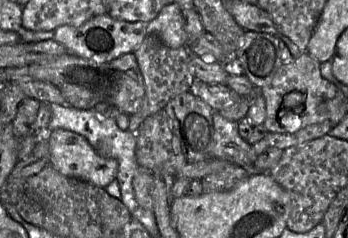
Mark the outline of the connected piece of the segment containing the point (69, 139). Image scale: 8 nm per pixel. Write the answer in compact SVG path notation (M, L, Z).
M53 129L47 131L43 137L48 142L50 165L61 174L102 188L106 188L117 179L118 161L101 156L84 136L65 129Z

